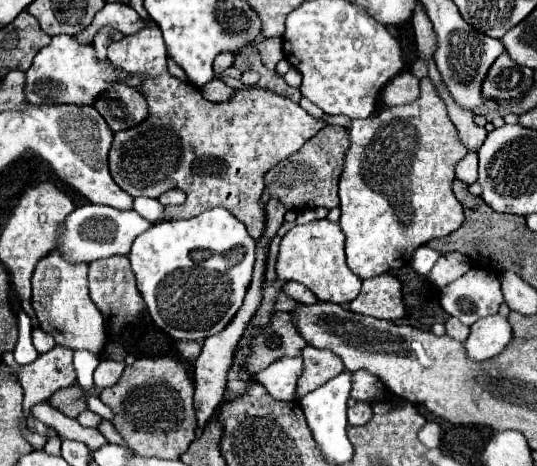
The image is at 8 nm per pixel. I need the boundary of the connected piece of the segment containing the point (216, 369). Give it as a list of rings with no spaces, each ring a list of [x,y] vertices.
[[[272,198],[268,200],[266,204],[266,232],[264,236],[258,238],[256,242],[256,264],[254,264],[254,274],[252,274],[252,282],[250,282],[250,288],[246,292],[246,300],[242,302],[242,308],[236,312],[234,320],[222,330],[218,332],[218,336],[210,336],[204,340],[204,346],[202,346],[202,352],[200,356],[194,360],[194,404],[196,404],[196,418],[198,418],[198,426],[206,426],[208,420],[212,418],[216,406],[224,400],[224,390],[226,390],[226,374],[230,370],[230,364],[234,362],[234,352],[236,352],[236,346],[244,334],[244,330],[248,328],[250,320],[254,318],[256,310],[260,308],[260,302],[262,302],[262,284],[264,284],[264,270],[266,270],[266,254],[268,254],[268,242],[276,236],[280,224],[284,222],[284,214],[286,214],[286,208],[280,208],[276,206],[278,202]]]

